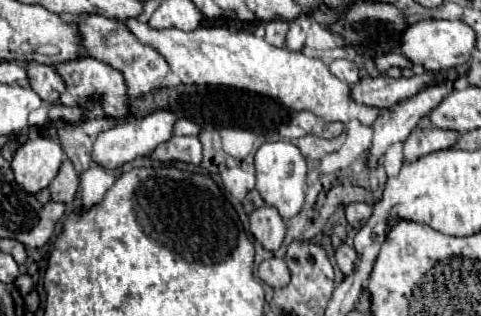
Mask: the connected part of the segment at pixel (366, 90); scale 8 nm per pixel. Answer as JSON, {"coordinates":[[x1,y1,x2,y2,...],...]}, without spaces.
{"coordinates":[[441,73,413,75,411,79,405,79,405,77,393,79,389,75,363,77,355,85,351,85,351,97,355,103,361,103,361,105,391,109,397,101,413,97,427,83,431,83,433,79,439,79,439,77,441,77]]}

